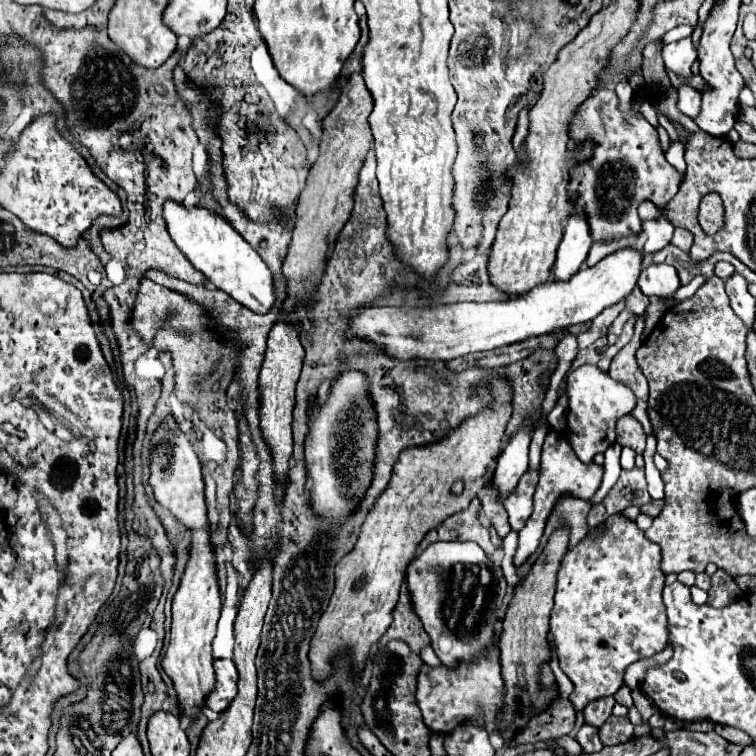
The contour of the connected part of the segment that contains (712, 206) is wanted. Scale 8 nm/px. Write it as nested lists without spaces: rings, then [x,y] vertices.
[[[707,194],[701,200],[699,208],[699,224],[707,234],[715,234],[715,230],[721,230],[723,224],[723,204],[717,194]]]

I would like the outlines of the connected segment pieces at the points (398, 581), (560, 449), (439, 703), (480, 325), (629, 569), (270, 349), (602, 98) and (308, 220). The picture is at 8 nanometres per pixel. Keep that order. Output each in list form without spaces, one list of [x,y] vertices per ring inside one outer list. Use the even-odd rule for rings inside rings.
[[[507,376],[487,378],[483,380],[483,384],[491,388],[491,396],[493,396],[493,402],[487,408],[479,410],[475,416],[469,416],[463,424],[459,424],[459,428],[453,428],[451,436],[447,436],[445,440],[439,440],[435,444],[425,444],[425,446],[411,446],[401,452],[399,460],[395,462],[393,476],[387,484],[387,490],[381,492],[381,496],[375,500],[373,508],[369,510],[361,526],[361,534],[355,548],[335,566],[335,576],[337,576],[335,590],[333,590],[327,610],[323,612],[319,620],[319,626],[309,646],[311,672],[317,682],[325,682],[331,676],[333,658],[337,652],[349,652],[353,672],[355,674],[363,672],[371,644],[375,644],[391,624],[391,612],[397,604],[399,588],[403,584],[403,570],[407,568],[411,558],[415,558],[419,540],[423,540],[423,536],[431,528],[437,528],[447,516],[465,510],[471,504],[471,500],[479,496],[479,492],[487,484],[491,484],[493,474],[495,474],[491,472],[491,460],[497,460],[501,452],[503,430],[507,428],[507,420],[511,418],[511,384],[507,382]],[[455,480],[465,482],[465,490],[461,496],[451,494],[451,486]]]
[[[549,432],[543,444],[543,454],[541,454],[541,478],[537,484],[537,492],[535,492],[535,508],[531,518],[527,520],[525,528],[519,532],[519,546],[513,558],[515,566],[523,566],[527,562],[527,558],[537,550],[543,530],[545,530],[545,522],[549,518],[549,514],[553,512],[557,500],[561,496],[575,496],[581,500],[589,500],[597,488],[601,486],[601,478],[603,478],[603,468],[597,466],[594,462],[590,464],[582,463],[573,448],[567,444],[567,440],[563,436],[559,436],[557,432]]]
[[[491,648],[487,660],[475,660],[475,664],[459,664],[459,668],[425,666],[417,676],[417,706],[421,708],[423,722],[433,728],[433,734],[453,732],[459,724],[479,724],[487,732],[495,732],[499,712],[503,712],[503,676],[499,664],[499,648]]]
[[[621,248],[619,252],[613,252],[611,256],[605,256],[599,264],[593,268],[579,270],[569,282],[545,282],[531,292],[505,300],[505,302],[459,302],[459,304],[447,304],[447,306],[435,306],[435,308],[359,308],[349,312],[347,322],[347,338],[359,338],[365,342],[371,342],[377,352],[385,352],[389,358],[395,360],[453,360],[459,356],[465,356],[469,352],[483,352],[483,350],[495,350],[507,344],[515,344],[521,340],[527,340],[531,336],[549,334],[557,328],[567,328],[573,324],[589,322],[597,314],[601,314],[605,308],[625,300],[627,294],[637,286],[639,272],[643,270],[643,252],[639,248]]]
[[[621,514],[619,516],[611,516],[607,518],[607,522],[603,526],[605,532],[601,532],[599,538],[585,538],[581,540],[573,550],[569,550],[561,562],[561,568],[559,568],[559,574],[557,574],[557,592],[555,592],[555,606],[551,610],[551,632],[553,632],[553,640],[555,640],[555,648],[557,648],[557,656],[559,656],[559,666],[561,670],[571,678],[573,682],[573,692],[569,696],[575,712],[581,712],[591,700],[599,700],[603,696],[613,696],[621,684],[623,684],[623,672],[629,664],[637,662],[637,660],[643,660],[643,658],[649,658],[657,652],[661,652],[667,644],[667,616],[665,616],[665,604],[661,600],[661,590],[665,586],[665,574],[661,572],[661,548],[647,540],[645,534],[637,528],[635,522],[629,522],[627,518],[623,518]]]
[[[277,322],[269,332],[265,362],[259,374],[261,384],[261,432],[265,442],[273,452],[273,468],[277,480],[285,480],[289,468],[289,456],[293,452],[293,436],[291,436],[291,412],[295,406],[295,384],[299,380],[301,364],[303,364],[303,346],[299,342],[299,334],[295,326]]]
[[[651,86],[639,88],[631,102],[635,114],[627,114],[619,108],[615,90],[599,88],[575,110],[575,116],[569,122],[571,152],[575,150],[575,144],[577,148],[587,140],[595,144],[589,158],[571,166],[569,180],[569,194],[571,200],[575,200],[575,210],[571,210],[571,216],[579,212],[587,216],[593,242],[619,240],[619,236],[633,236],[635,232],[641,232],[641,218],[637,214],[639,204],[649,200],[657,208],[663,208],[679,190],[679,172],[665,160],[657,130],[641,116],[637,108],[639,98],[657,100],[657,96],[659,92]]]
[[[353,72],[341,90],[339,102],[323,120],[323,138],[319,144],[319,156],[307,174],[305,188],[299,194],[293,240],[287,258],[283,262],[283,274],[287,276],[289,282],[289,298],[283,304],[285,312],[289,312],[307,294],[315,292],[325,262],[333,252],[335,240],[341,228],[345,226],[347,218],[351,216],[353,190],[357,186],[359,168],[363,166],[363,160],[371,150],[371,140],[373,140],[367,122],[371,108],[373,108],[373,98],[365,88],[361,72]]]

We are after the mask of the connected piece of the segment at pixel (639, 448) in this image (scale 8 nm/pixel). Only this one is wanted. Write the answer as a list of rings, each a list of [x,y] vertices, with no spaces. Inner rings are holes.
[[[625,416],[617,422],[617,442],[621,446],[633,448],[637,454],[643,454],[645,450],[645,432],[639,422],[635,422],[633,416]]]

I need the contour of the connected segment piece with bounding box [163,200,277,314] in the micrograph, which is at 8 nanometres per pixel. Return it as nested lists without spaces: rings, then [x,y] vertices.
[[[171,200],[163,208],[163,216],[173,242],[183,250],[189,262],[197,270],[201,270],[219,290],[227,292],[233,300],[257,314],[267,314],[273,308],[277,296],[271,270],[227,220],[213,212],[207,212],[205,208],[187,210],[183,204]]]

